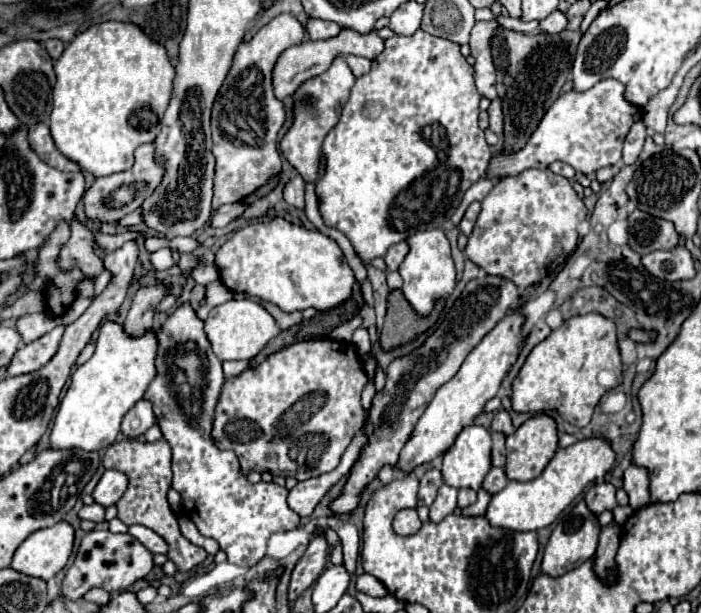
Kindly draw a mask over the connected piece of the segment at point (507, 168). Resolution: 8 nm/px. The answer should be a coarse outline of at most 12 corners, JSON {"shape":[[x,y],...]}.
{"shape":[[623,84],[561,94],[499,176],[561,160],[585,176],[621,164],[641,118]]}

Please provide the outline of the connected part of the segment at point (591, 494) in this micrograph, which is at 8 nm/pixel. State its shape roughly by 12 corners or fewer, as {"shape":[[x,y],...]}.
{"shape":[[595,484],[585,502],[593,514],[617,506],[613,484]]}

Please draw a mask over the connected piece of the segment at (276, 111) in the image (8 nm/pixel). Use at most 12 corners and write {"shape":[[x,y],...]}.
{"shape":[[279,14],[241,42],[211,114],[213,208],[281,172],[281,52],[305,26]]}

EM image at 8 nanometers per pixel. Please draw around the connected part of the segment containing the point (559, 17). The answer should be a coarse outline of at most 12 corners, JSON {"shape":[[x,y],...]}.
{"shape":[[551,12],[539,22],[541,32],[559,34],[567,26],[565,14]]}

